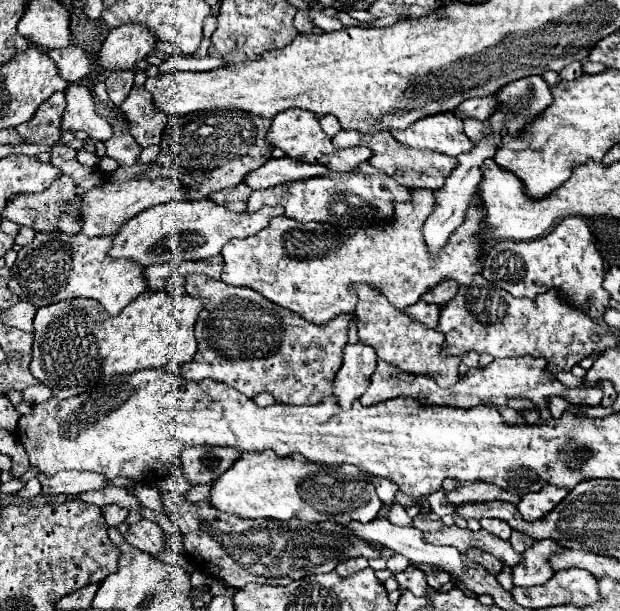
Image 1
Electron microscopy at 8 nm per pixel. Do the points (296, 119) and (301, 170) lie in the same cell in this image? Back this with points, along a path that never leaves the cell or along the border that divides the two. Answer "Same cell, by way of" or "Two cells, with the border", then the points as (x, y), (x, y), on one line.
Two cells, with the border (287, 157), (295, 158), (296, 160), (301, 160), (302, 162), (309, 162), (310, 164), (316, 163), (324, 165), (325, 167), (329, 168), (329, 171)

